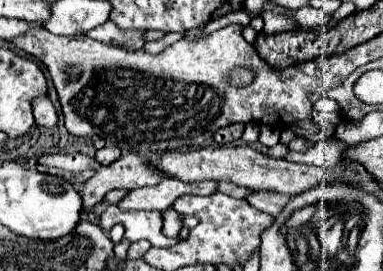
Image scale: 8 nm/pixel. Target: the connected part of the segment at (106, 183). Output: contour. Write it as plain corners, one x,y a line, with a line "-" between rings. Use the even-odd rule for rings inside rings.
137,154
121,156
111,166
97,166
95,176
83,182
79,190
83,198
83,212
89,212
113,188
135,190
143,186
155,186
161,182
161,178
163,176
157,170
151,170
147,158

